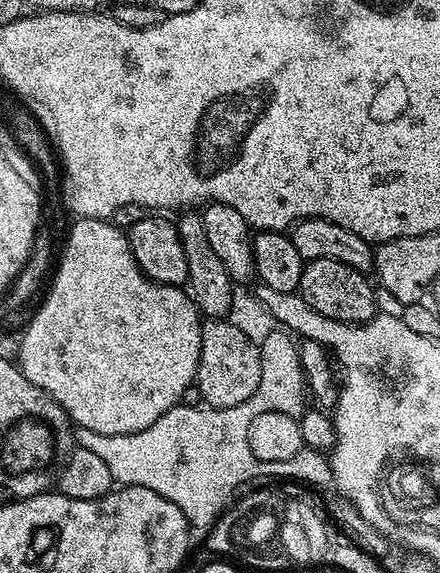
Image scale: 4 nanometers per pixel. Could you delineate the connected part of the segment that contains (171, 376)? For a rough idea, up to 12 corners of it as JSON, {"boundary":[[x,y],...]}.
{"boundary":[[73,223],[21,373],[78,429],[139,433],[204,321],[129,236]]}

